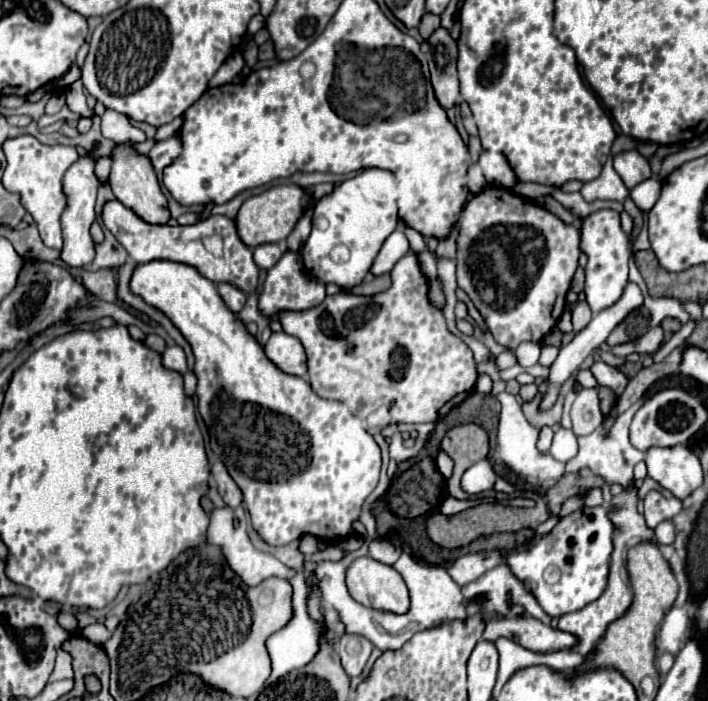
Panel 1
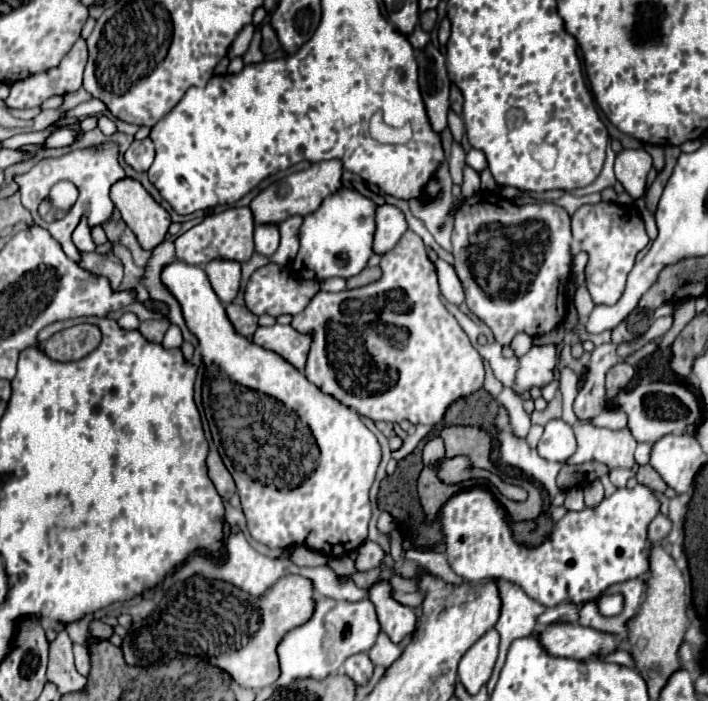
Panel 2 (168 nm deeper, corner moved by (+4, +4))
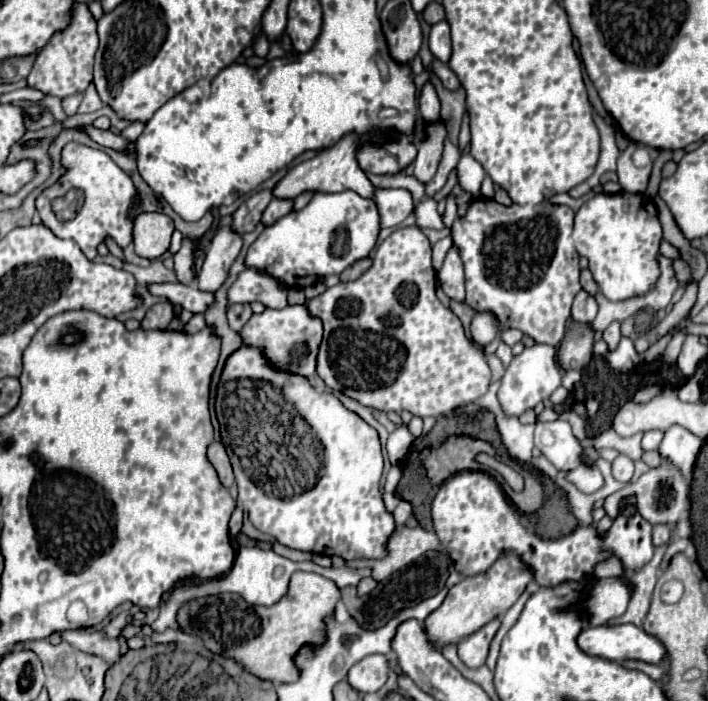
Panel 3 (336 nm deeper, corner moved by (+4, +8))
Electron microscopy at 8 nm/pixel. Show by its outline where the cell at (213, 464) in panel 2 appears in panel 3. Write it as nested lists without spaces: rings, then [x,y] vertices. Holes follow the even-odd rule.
[[[214,442],[208,448],[208,460],[216,468],[216,472],[220,476],[220,482],[226,488],[230,488],[234,484],[234,474],[232,474],[232,466],[230,466],[230,460],[228,460],[228,454],[226,454],[222,442]]]

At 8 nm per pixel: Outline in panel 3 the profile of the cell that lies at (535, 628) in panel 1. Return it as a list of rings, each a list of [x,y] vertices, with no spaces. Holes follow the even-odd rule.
[[[620,624],[620,626],[590,626],[586,628],[580,636],[578,636],[578,646],[590,654],[590,656],[600,656],[612,662],[622,662],[622,660],[642,660],[648,664],[660,664],[668,660],[668,652],[664,648],[664,644],[644,632],[642,628],[634,626],[634,624]]]

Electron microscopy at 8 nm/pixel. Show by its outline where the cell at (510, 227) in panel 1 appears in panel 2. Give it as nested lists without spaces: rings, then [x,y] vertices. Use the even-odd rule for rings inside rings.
[[[480,192],[458,208],[452,232],[454,268],[466,292],[468,308],[492,330],[498,344],[510,344],[520,332],[530,336],[546,334],[564,320],[564,292],[572,270],[570,240],[570,216],[556,204],[516,206],[494,192]]]

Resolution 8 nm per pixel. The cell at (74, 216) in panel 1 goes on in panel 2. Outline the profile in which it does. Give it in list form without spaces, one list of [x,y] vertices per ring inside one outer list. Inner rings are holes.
[[[82,214],[82,222],[78,222],[78,226],[74,228],[74,234],[72,234],[72,242],[74,246],[84,254],[84,252],[94,252],[94,242],[92,242],[92,236],[90,236],[90,228],[86,224],[86,214]]]

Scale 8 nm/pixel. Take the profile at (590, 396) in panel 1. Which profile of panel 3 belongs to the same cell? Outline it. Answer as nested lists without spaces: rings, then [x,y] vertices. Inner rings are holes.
[[[612,322],[612,324],[604,330],[604,340],[608,342],[610,348],[616,348],[616,344],[618,344],[620,338],[622,338],[622,334],[620,334],[620,322]]]

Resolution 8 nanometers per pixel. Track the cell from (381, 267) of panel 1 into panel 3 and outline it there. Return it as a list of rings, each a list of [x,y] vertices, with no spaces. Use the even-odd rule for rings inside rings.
[[[386,188],[386,190],[376,190],[374,202],[380,212],[380,224],[382,228],[396,226],[400,224],[412,210],[414,210],[414,200],[412,194],[404,188]]]

